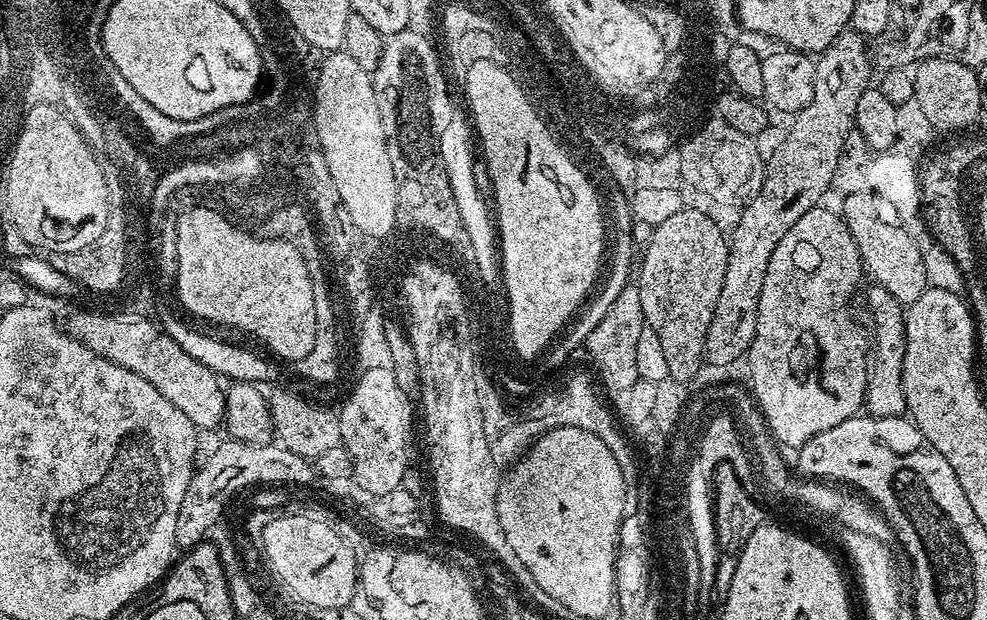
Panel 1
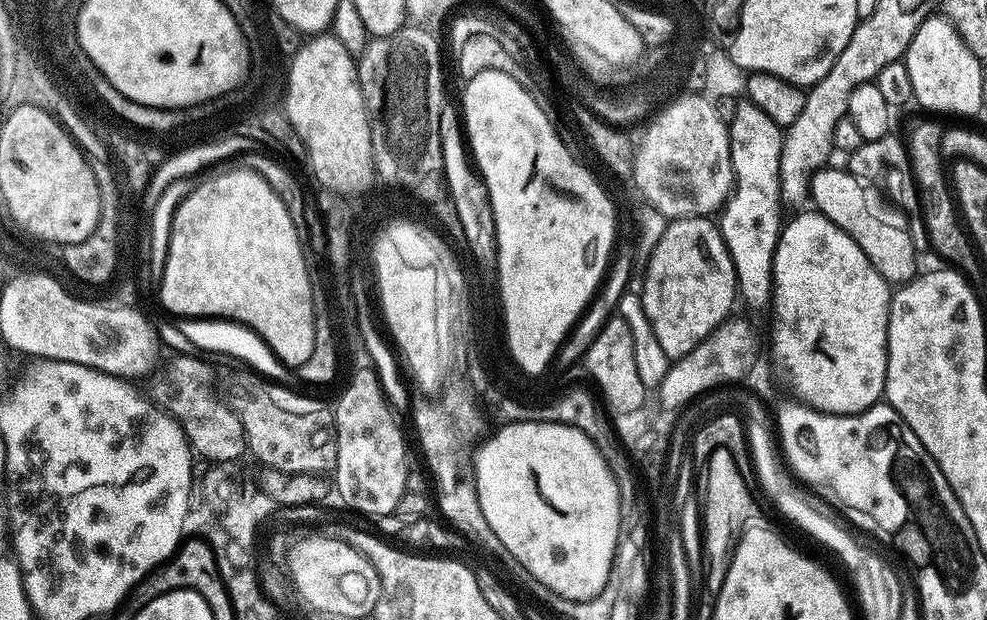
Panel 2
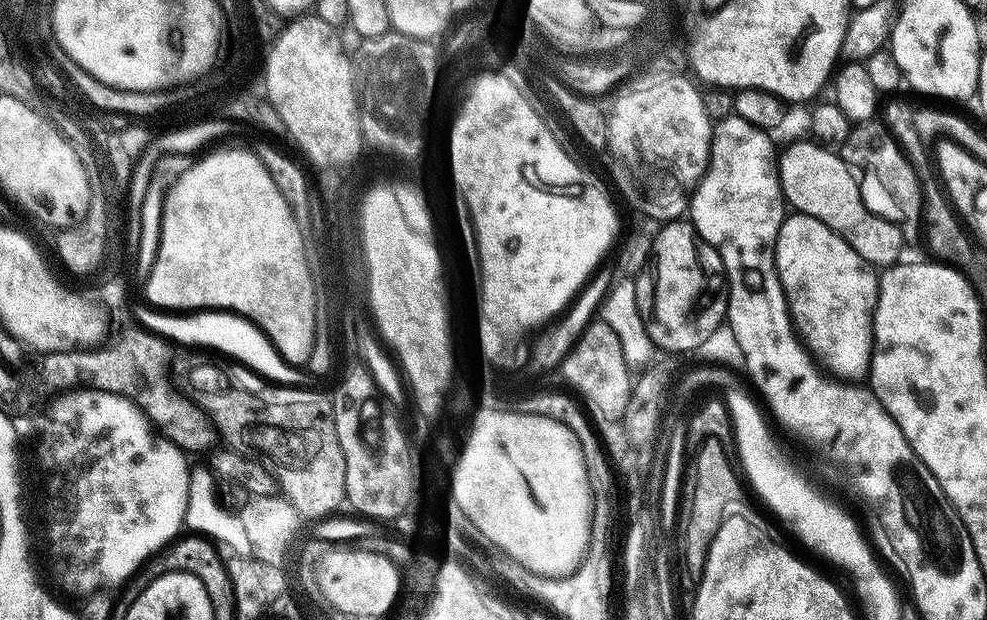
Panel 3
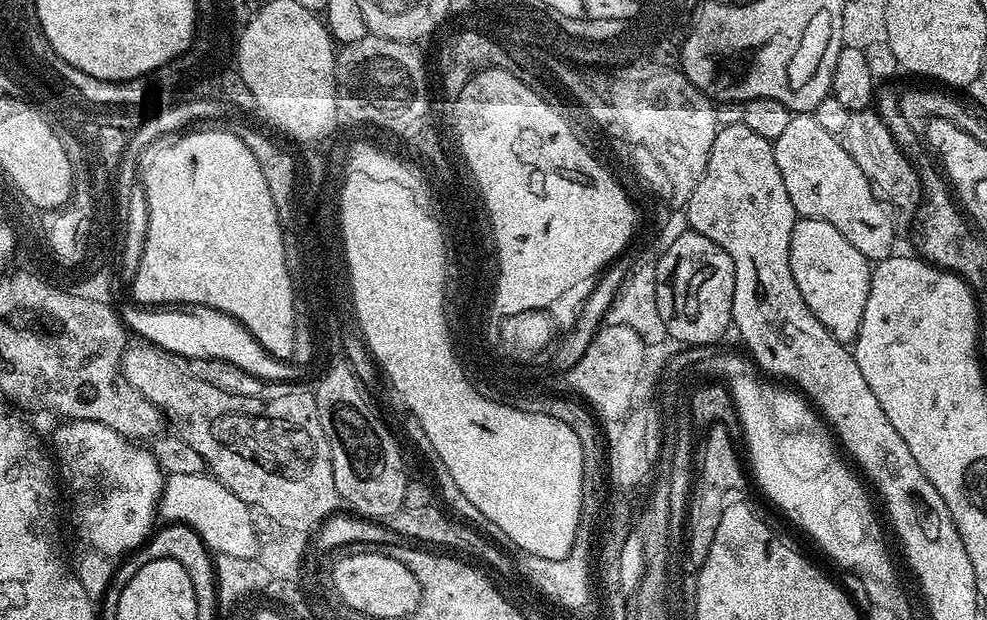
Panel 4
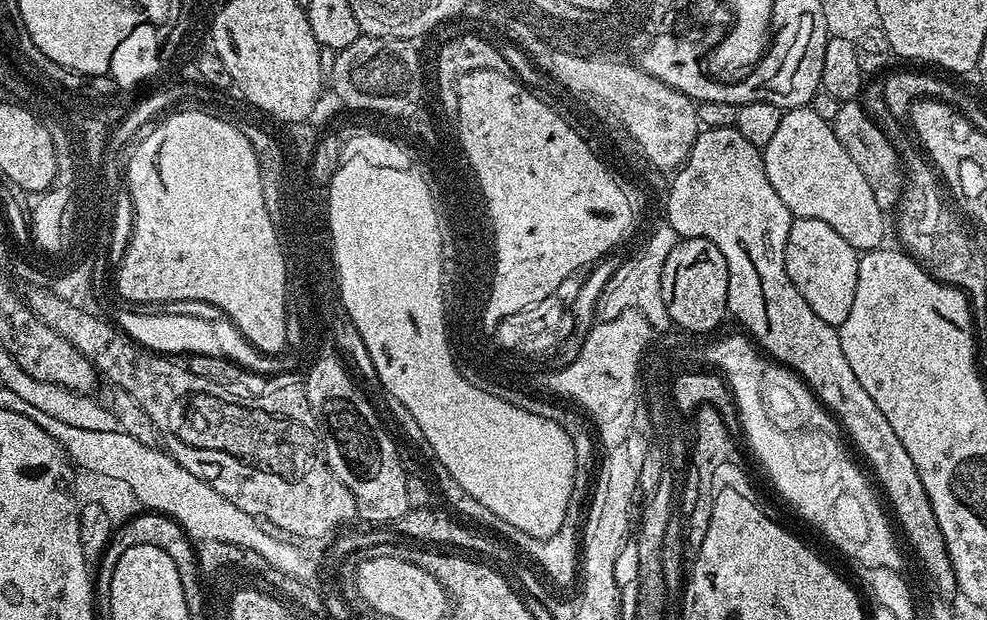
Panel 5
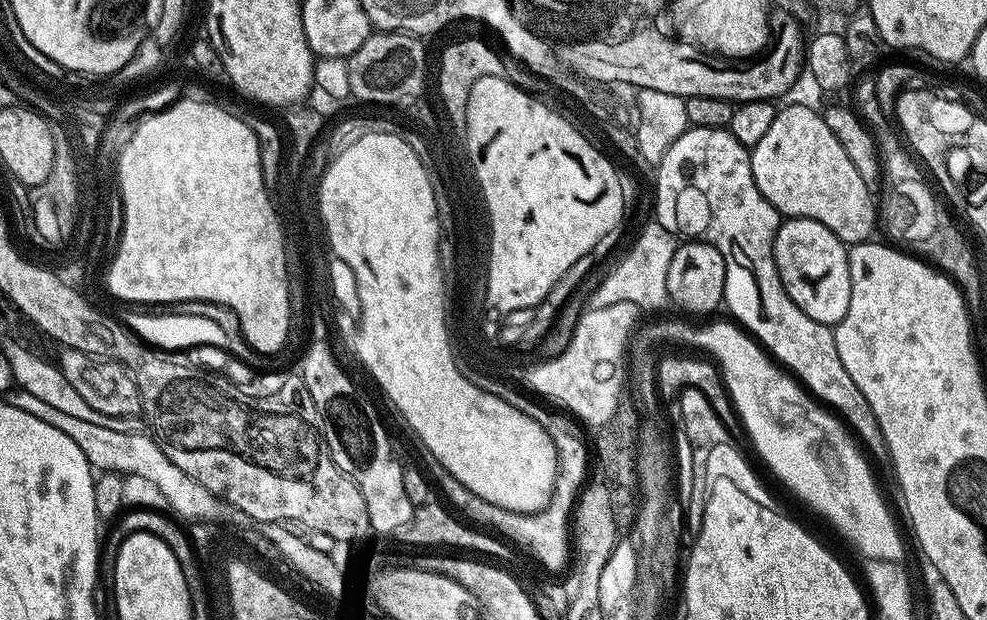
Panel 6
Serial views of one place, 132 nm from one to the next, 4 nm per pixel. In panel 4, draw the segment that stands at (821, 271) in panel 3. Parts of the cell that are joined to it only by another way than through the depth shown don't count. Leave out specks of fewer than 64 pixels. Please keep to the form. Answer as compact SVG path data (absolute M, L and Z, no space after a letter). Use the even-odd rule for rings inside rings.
M797 219L788 247L790 274L814 318L826 326L835 340L848 346L862 326L862 310L870 294L873 265L830 222Z

